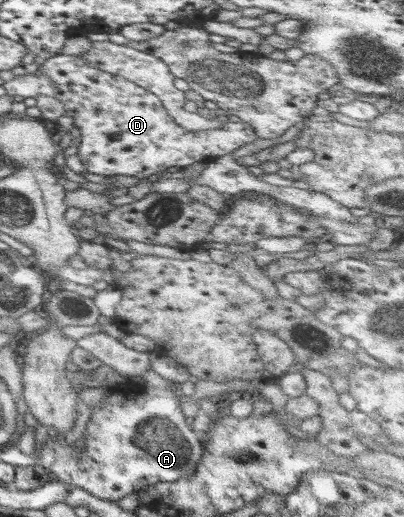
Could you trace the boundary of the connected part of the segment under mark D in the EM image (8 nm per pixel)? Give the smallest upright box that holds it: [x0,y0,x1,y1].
[37,54,256,180]

